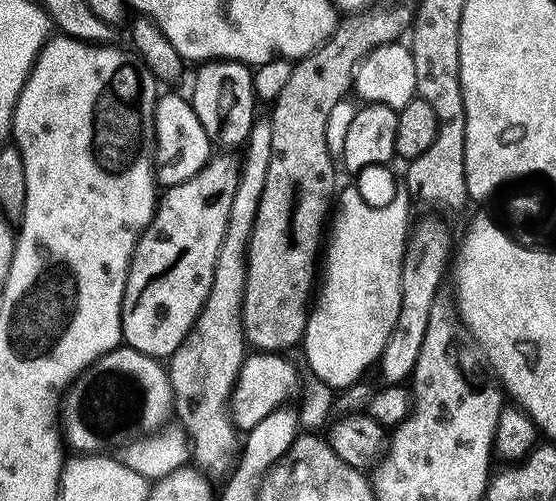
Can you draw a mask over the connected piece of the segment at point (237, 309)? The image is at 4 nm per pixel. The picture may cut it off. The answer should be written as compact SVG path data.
M258 112L242 152L241 171L234 201L230 206L226 232L215 261L210 296L186 338L168 359L167 371L173 392L173 411L191 443L191 457L197 467L211 475L227 475L235 465L240 446L237 429L229 414L229 402L246 357L243 330L245 276L248 244L253 232L258 203L266 184L273 152L273 126L269 113Z

